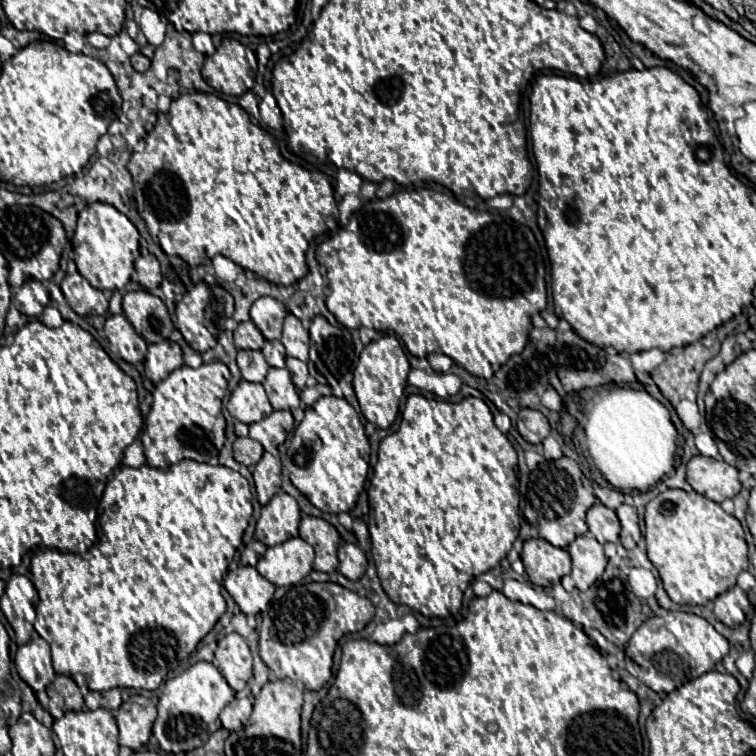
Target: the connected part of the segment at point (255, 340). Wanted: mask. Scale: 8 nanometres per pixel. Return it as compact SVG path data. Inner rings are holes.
M251 320L241 322L239 328L235 330L235 346L239 350L261 350L263 344L265 344L265 338Z

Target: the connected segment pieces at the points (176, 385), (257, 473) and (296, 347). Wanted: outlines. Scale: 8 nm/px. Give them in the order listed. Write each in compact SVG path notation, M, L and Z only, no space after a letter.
M223 362L201 364L199 368L181 366L173 370L153 392L153 406L147 416L141 442L147 464L153 468L167 468L183 458L195 462L209 462L219 454L225 442L223 396L229 382L229 368Z
M265 452L253 470L253 480L255 480L259 502L261 502L261 506L265 506L279 492L279 484L281 484L281 462L279 462L279 458Z
M289 312L283 324L283 338L281 344L287 350L287 356L293 356L301 362L307 362L309 356L309 332L303 328L303 324Z

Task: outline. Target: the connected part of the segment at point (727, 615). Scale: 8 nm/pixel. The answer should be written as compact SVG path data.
M733 586L731 590L727 590L715 598L715 616L725 626L737 628L739 624L745 622L745 614L747 614L749 606L751 604L747 600L747 594L739 586Z

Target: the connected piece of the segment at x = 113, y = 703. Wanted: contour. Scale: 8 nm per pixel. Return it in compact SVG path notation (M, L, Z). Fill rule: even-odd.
M112 688L111 690L105 691L103 698L105 698L105 702L107 702L107 708L109 708L109 710L116 710L116 708L119 708L122 704L121 689Z

